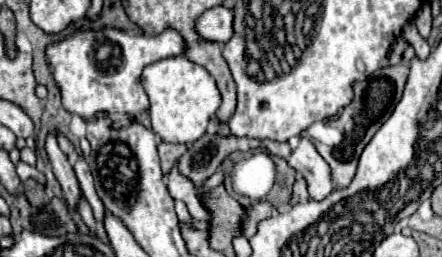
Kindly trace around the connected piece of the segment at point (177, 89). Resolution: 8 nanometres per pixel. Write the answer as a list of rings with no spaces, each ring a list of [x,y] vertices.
[[[184,55],[148,65],[142,73],[142,87],[150,97],[152,131],[166,143],[192,143],[206,133],[206,127],[220,107],[220,91],[212,75],[188,61]]]

